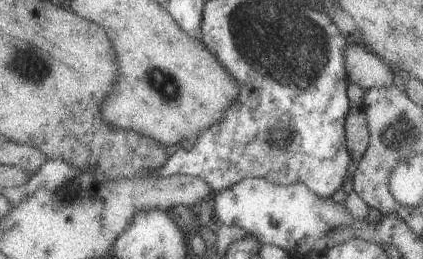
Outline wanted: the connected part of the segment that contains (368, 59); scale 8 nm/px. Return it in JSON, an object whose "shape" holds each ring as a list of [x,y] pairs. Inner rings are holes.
{"shape":[[[346,44],[344,60],[348,81],[363,91],[372,87],[392,86],[394,70],[363,44]]]}

